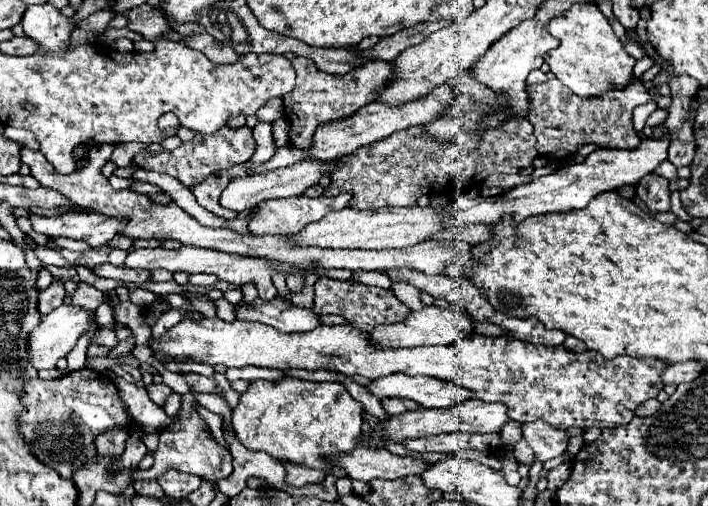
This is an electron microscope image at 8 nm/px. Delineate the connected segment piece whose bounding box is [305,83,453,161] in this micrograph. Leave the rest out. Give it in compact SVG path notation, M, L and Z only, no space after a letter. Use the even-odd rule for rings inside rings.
M445 83L445 85L437 87L437 91L431 91L425 99L405 103L403 107L389 107L389 105L373 101L373 103L361 107L359 111L355 111L349 117L335 119L333 123L319 125L315 135L313 135L313 143L311 143L313 147L309 147L309 153L307 153L305 159L311 159L311 161L329 161L331 159L333 161L341 155L347 155L349 151L355 151L357 147L363 147L363 145L375 143L379 139L385 139L395 131L401 131L401 129L407 129L407 127L413 127L413 125L429 123L429 119L435 119L437 111L441 111L441 107L445 107L445 103L449 103L449 99L453 99L453 89L451 89L449 83Z

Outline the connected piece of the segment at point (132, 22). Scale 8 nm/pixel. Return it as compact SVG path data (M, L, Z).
M147 3L141 5L141 7L137 7L137 9L133 9L133 11L129 11L127 19L129 19L127 27L131 31L141 33L145 39L149 39L152 42L157 41L163 33L171 31L167 27L165 19L159 13L155 13L155 9L151 5L147 5Z

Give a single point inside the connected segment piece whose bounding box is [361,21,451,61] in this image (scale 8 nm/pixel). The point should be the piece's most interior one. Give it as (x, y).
(387, 49)

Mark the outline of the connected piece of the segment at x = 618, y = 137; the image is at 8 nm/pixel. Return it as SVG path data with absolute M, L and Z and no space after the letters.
M558 79L528 87L529 123L535 127L537 151L541 157L563 161L581 145L595 143L609 149L635 149L641 143L641 137L635 133L631 117L634 109L652 101L652 96L642 85L637 84L637 91L616 90L595 97L580 98Z

